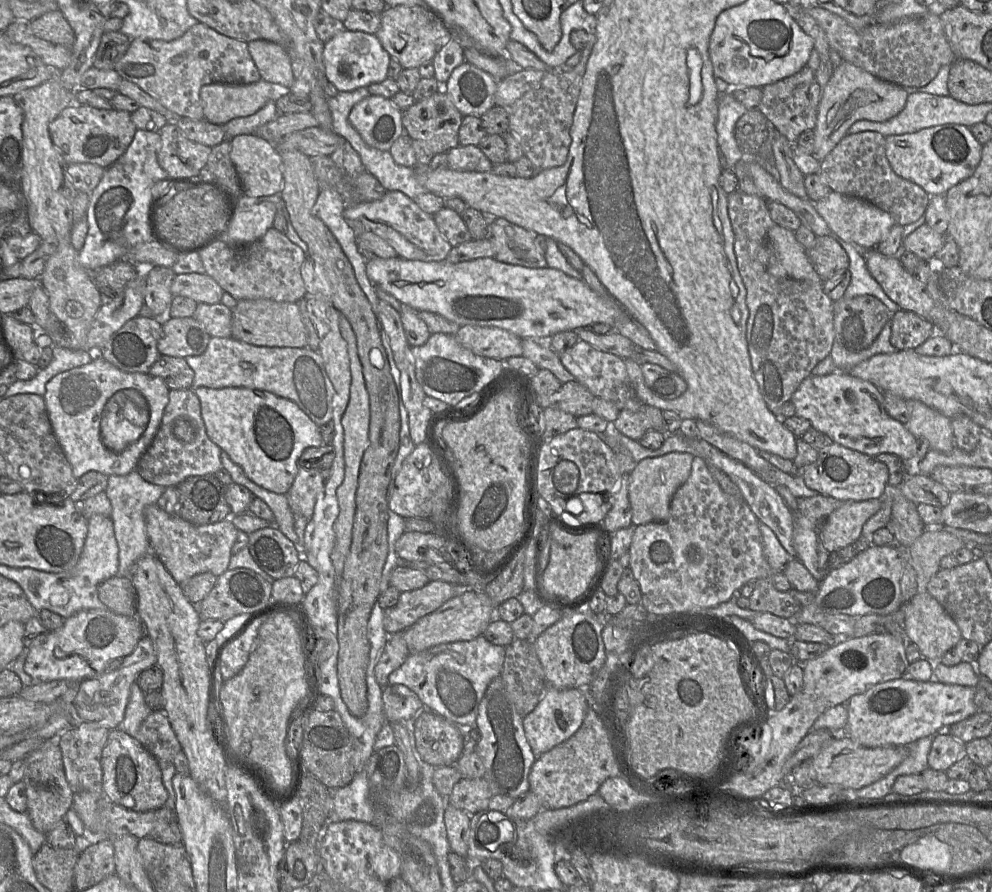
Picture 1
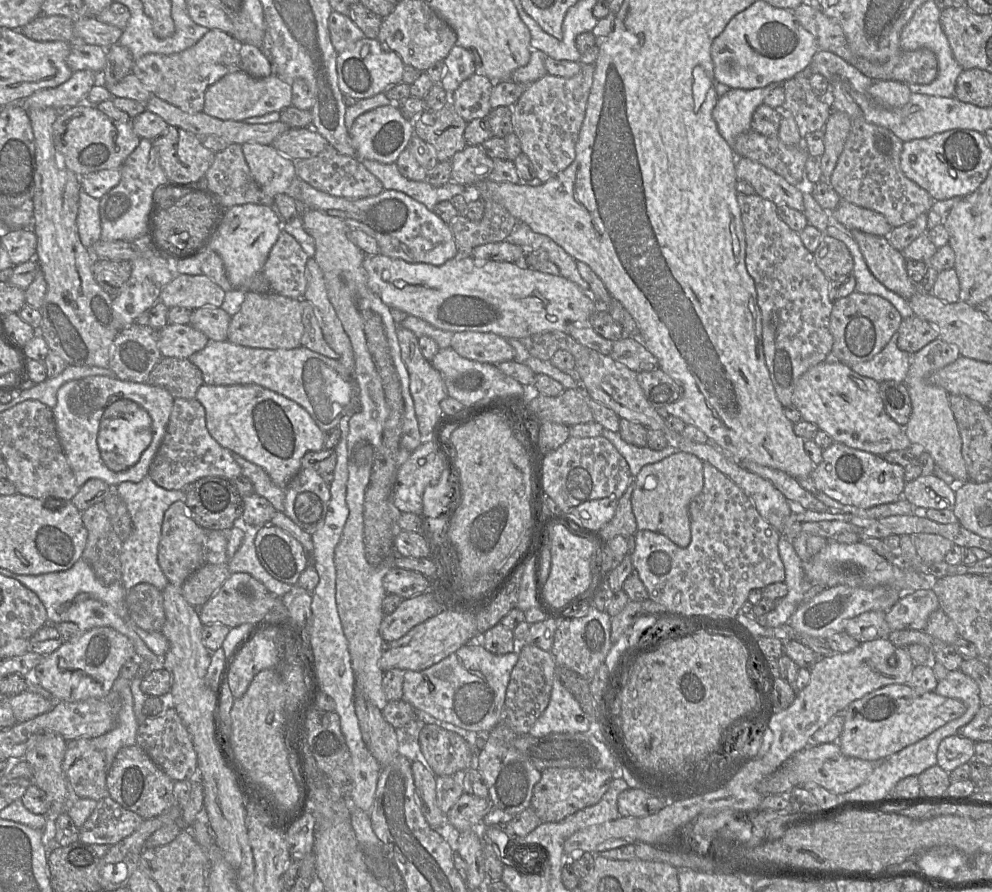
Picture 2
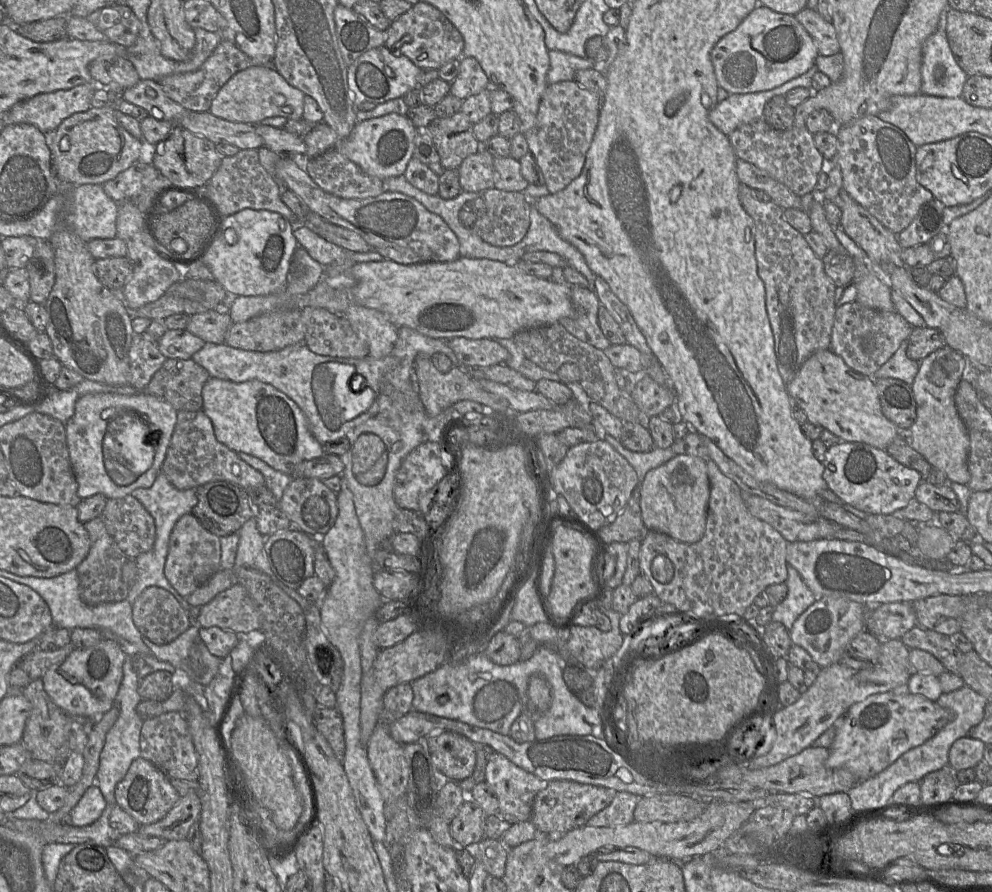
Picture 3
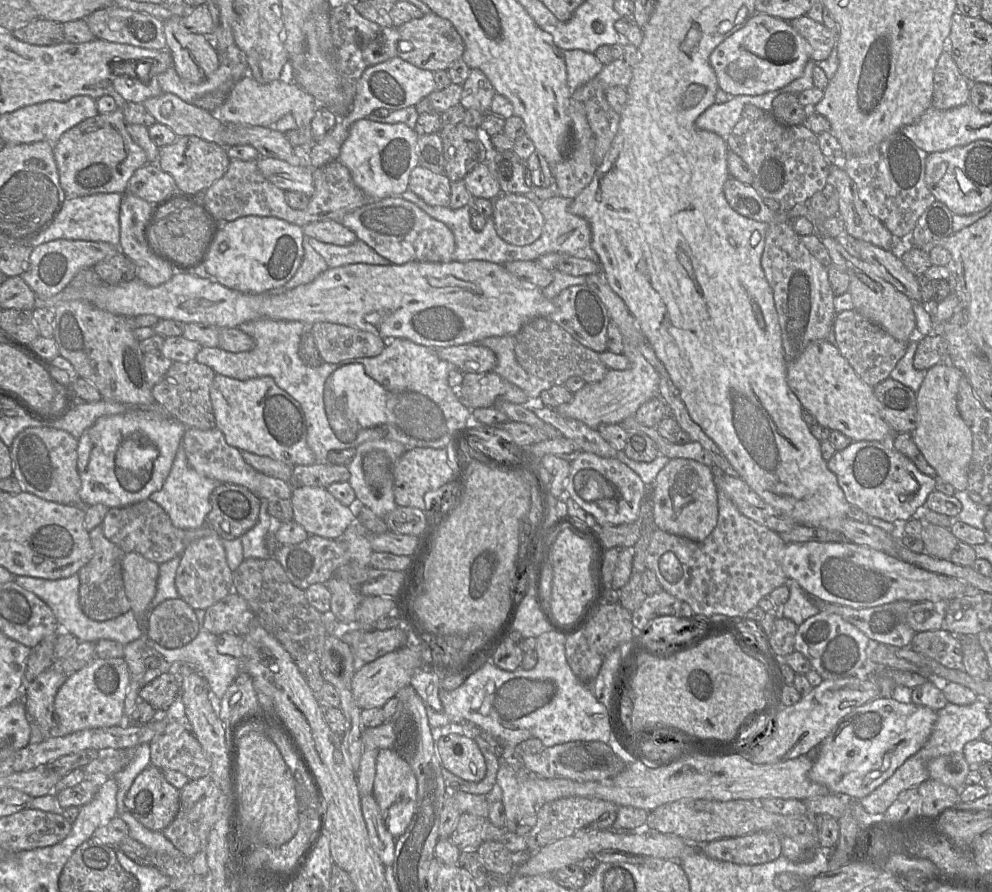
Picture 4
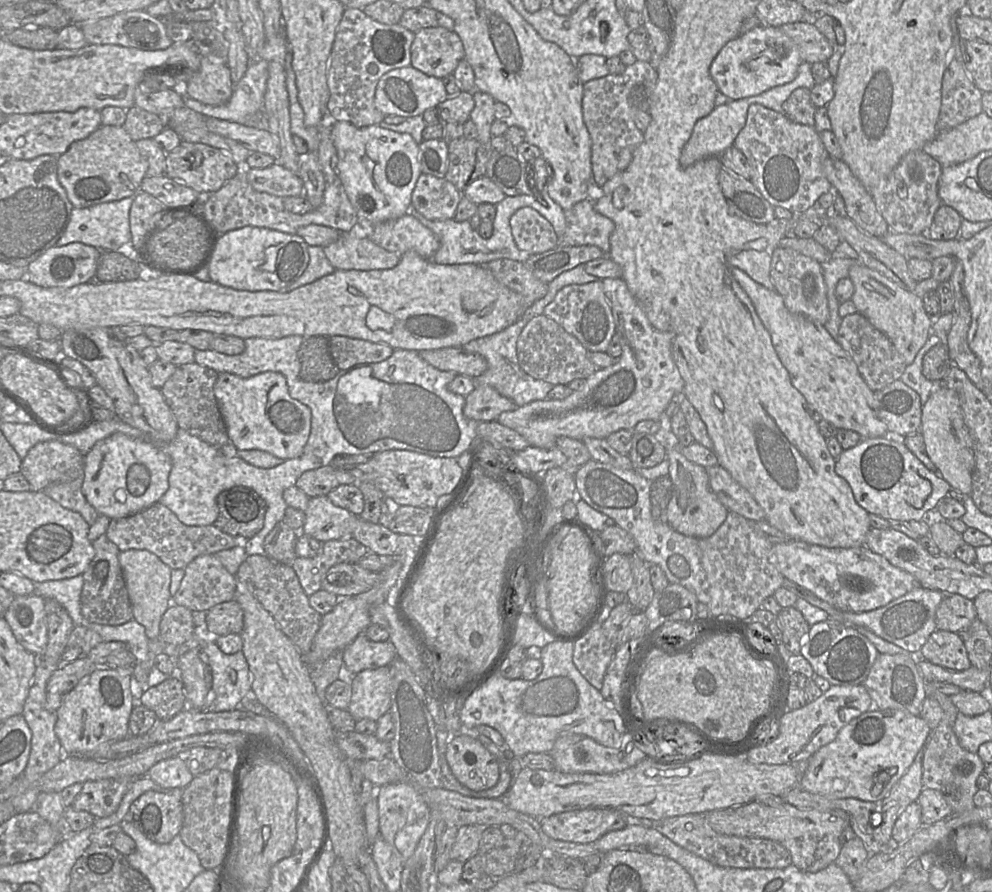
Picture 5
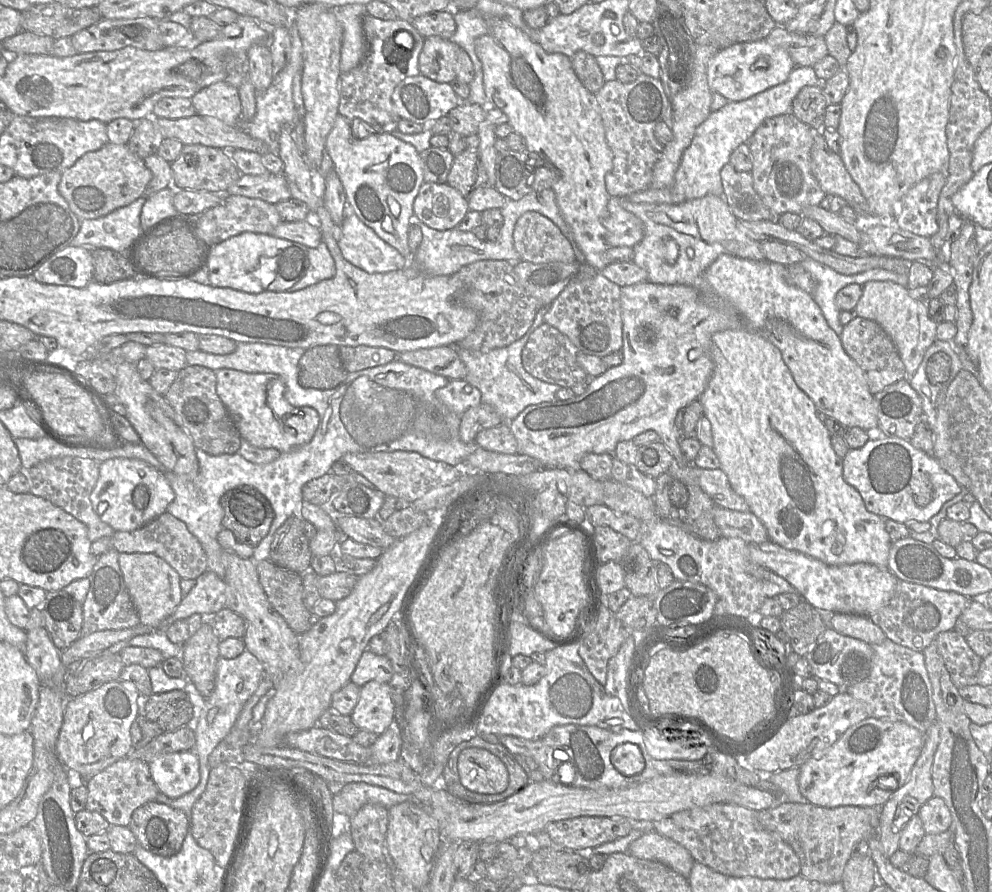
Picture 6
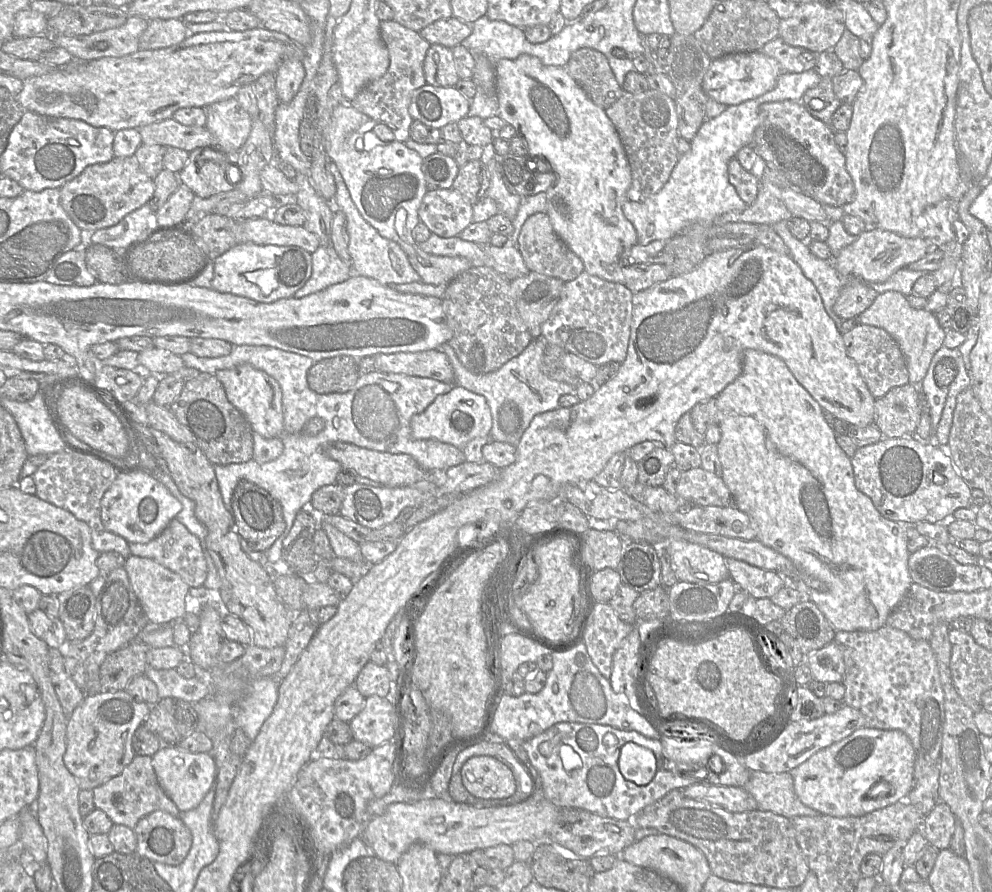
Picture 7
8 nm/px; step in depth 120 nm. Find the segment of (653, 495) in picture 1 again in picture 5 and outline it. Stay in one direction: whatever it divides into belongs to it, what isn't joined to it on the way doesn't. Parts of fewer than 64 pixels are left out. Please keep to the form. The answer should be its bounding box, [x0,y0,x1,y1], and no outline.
[665,448,728,536]

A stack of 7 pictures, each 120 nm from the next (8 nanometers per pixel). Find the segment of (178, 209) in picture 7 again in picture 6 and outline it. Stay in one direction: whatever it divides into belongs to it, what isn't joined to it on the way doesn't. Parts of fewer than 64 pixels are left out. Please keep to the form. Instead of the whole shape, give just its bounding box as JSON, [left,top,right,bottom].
[140,186,181,230]

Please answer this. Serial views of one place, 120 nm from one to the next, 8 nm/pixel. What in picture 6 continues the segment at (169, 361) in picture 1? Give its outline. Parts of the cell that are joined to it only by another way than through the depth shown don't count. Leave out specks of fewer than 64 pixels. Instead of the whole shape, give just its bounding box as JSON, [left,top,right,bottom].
[164,365,242,455]

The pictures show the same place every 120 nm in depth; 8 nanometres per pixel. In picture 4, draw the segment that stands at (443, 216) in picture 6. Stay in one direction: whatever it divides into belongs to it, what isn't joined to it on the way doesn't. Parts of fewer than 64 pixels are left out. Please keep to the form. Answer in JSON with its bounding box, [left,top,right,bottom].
[409,164,451,206]

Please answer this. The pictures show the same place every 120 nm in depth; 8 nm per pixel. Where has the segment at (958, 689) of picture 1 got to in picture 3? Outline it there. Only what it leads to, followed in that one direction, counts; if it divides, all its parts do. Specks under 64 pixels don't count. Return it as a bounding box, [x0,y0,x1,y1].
[827,693,955,781]

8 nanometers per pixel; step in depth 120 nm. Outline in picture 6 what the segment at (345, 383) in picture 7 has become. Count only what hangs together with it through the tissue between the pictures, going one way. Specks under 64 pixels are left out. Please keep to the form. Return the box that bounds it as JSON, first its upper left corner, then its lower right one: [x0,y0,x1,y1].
[299,345,347,390]

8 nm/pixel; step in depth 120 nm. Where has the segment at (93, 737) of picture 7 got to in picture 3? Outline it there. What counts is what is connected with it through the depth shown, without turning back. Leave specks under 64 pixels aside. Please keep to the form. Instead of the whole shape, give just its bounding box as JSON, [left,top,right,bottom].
[43,639,125,719]

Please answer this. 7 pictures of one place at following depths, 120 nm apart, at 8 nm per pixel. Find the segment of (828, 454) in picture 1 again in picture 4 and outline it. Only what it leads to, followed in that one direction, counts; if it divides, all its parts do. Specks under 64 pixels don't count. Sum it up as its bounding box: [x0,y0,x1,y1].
[827,439,935,523]

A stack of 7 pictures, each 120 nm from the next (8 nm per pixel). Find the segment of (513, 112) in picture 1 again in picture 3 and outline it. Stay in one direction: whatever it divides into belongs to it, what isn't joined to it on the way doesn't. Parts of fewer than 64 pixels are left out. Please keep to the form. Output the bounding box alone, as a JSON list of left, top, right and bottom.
[523,80,601,194]

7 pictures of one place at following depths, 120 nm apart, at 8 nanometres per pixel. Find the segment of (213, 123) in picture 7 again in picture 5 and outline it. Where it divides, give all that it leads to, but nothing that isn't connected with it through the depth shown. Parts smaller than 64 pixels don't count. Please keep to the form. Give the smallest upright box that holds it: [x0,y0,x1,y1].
[182,58,233,106]

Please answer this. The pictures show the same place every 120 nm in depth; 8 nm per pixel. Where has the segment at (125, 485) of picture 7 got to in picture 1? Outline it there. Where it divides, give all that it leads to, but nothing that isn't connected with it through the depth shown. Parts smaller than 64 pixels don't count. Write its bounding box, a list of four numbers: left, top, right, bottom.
[43,356,169,480]

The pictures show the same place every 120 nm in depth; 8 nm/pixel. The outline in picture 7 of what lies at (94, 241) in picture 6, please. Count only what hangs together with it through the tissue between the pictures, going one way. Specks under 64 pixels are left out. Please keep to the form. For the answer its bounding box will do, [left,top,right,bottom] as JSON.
[81,203,155,251]

